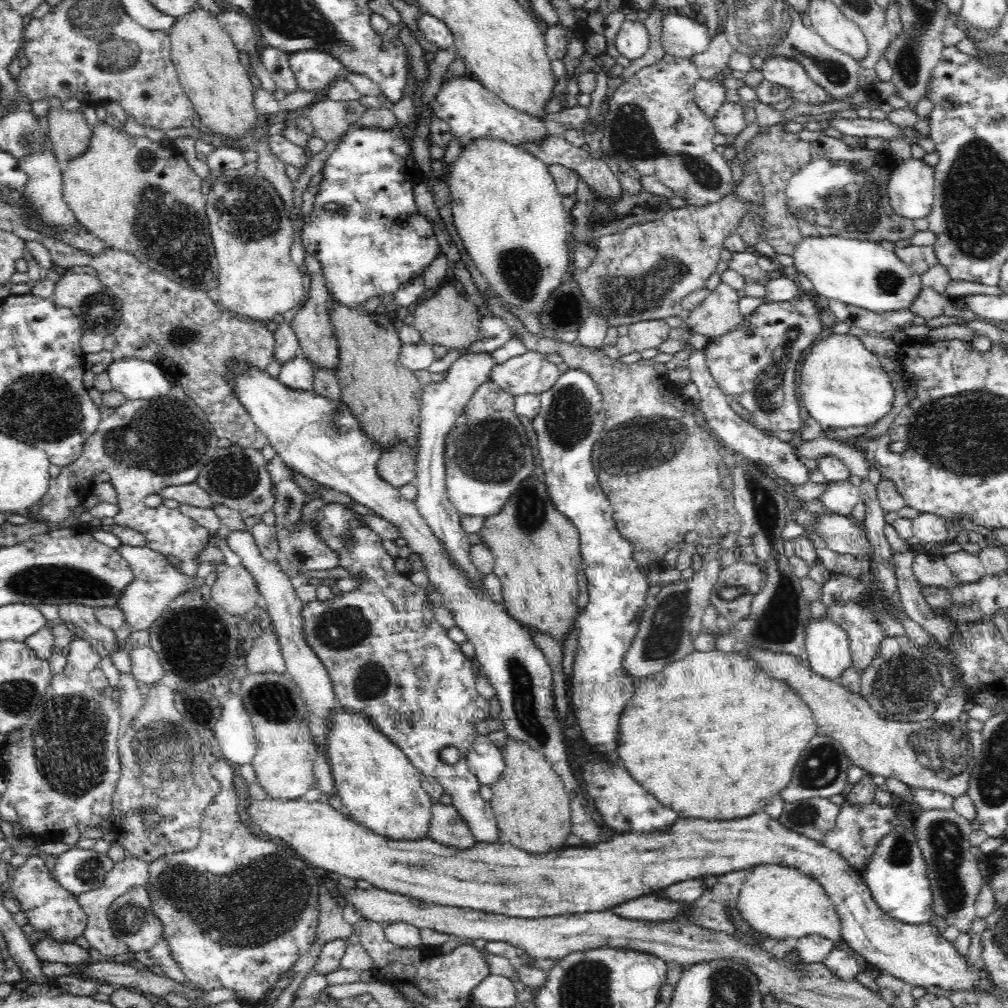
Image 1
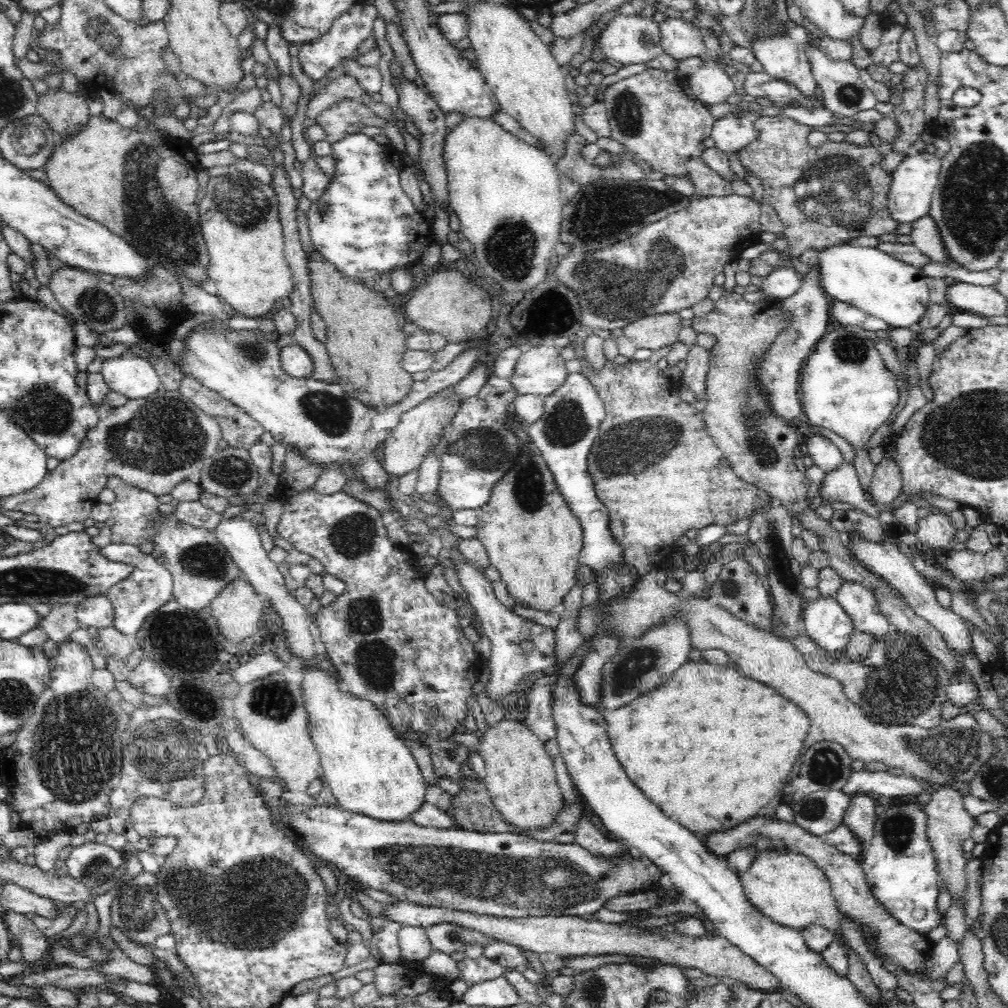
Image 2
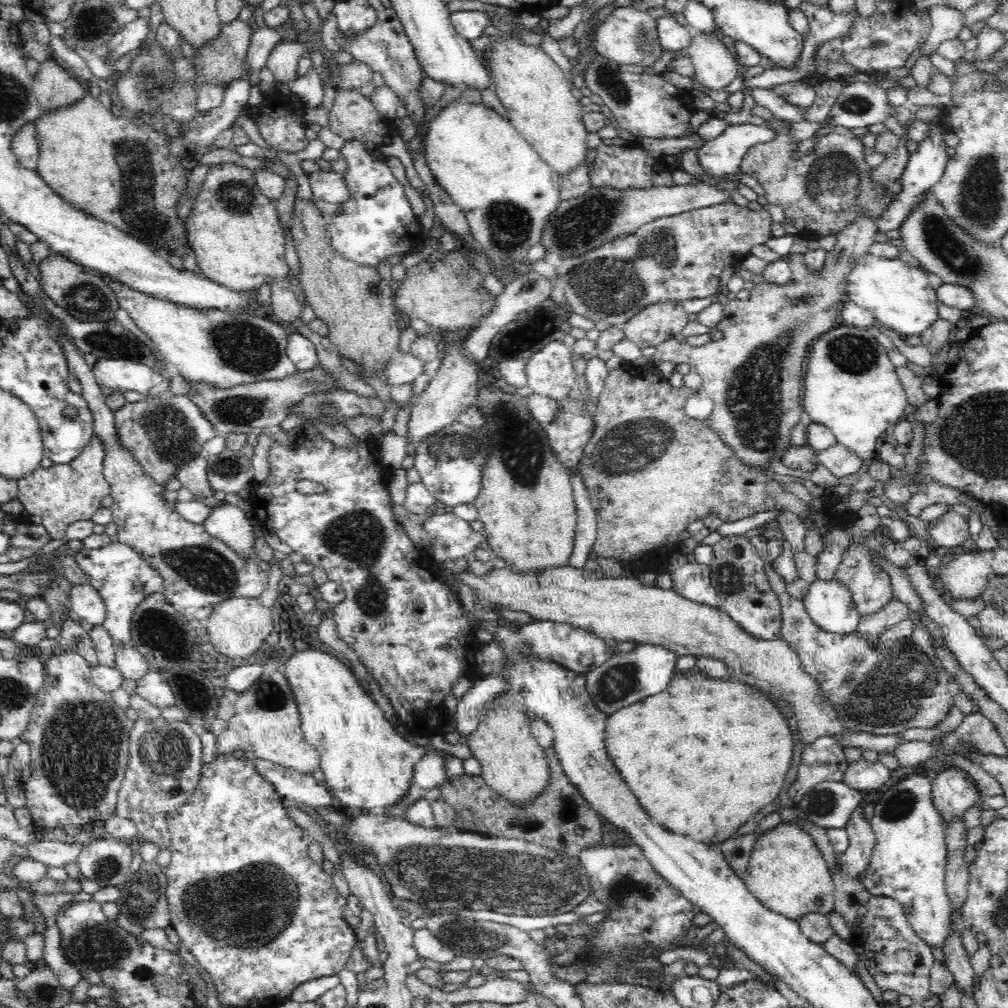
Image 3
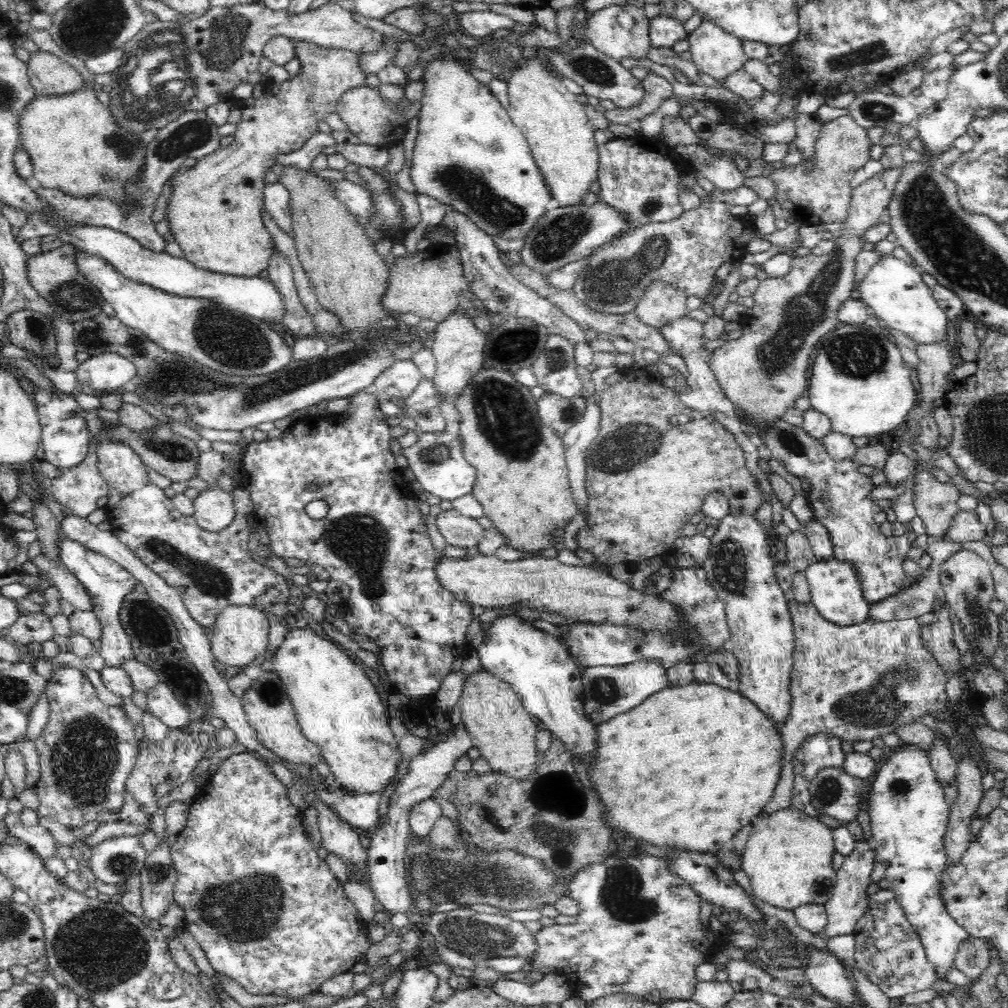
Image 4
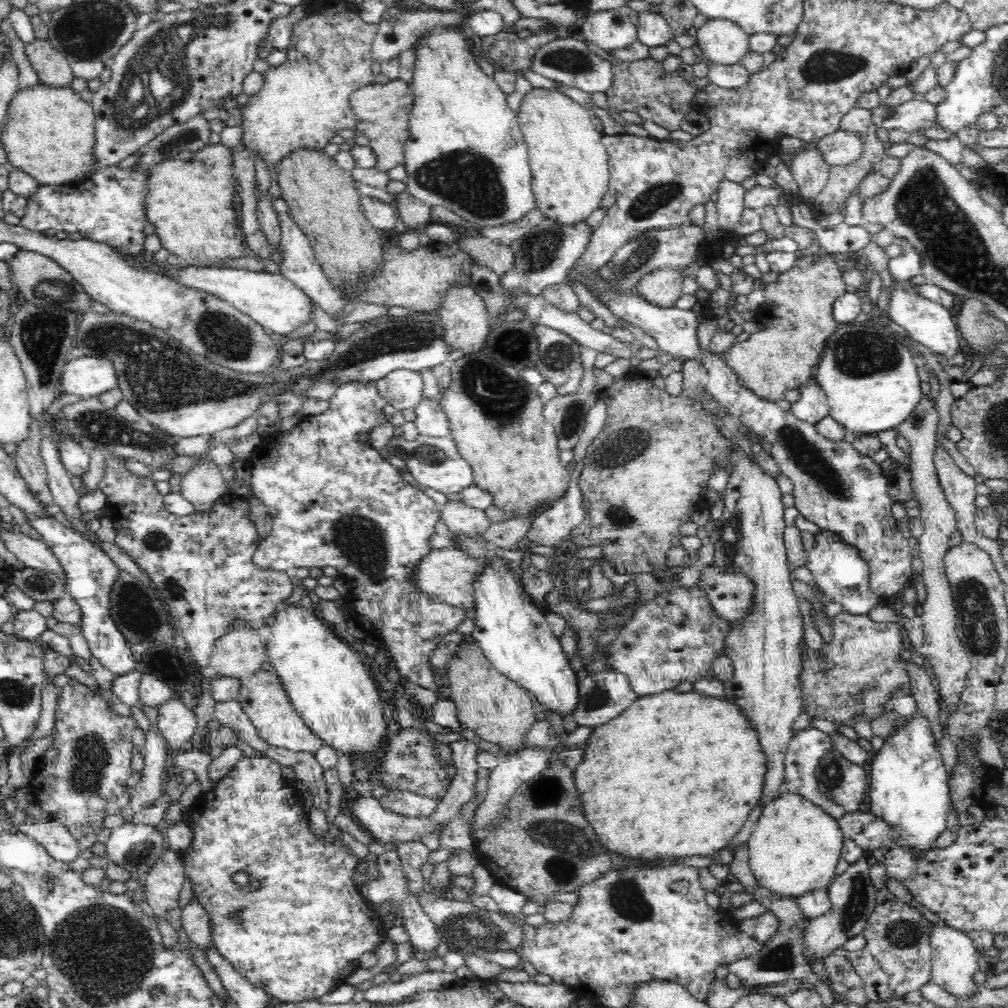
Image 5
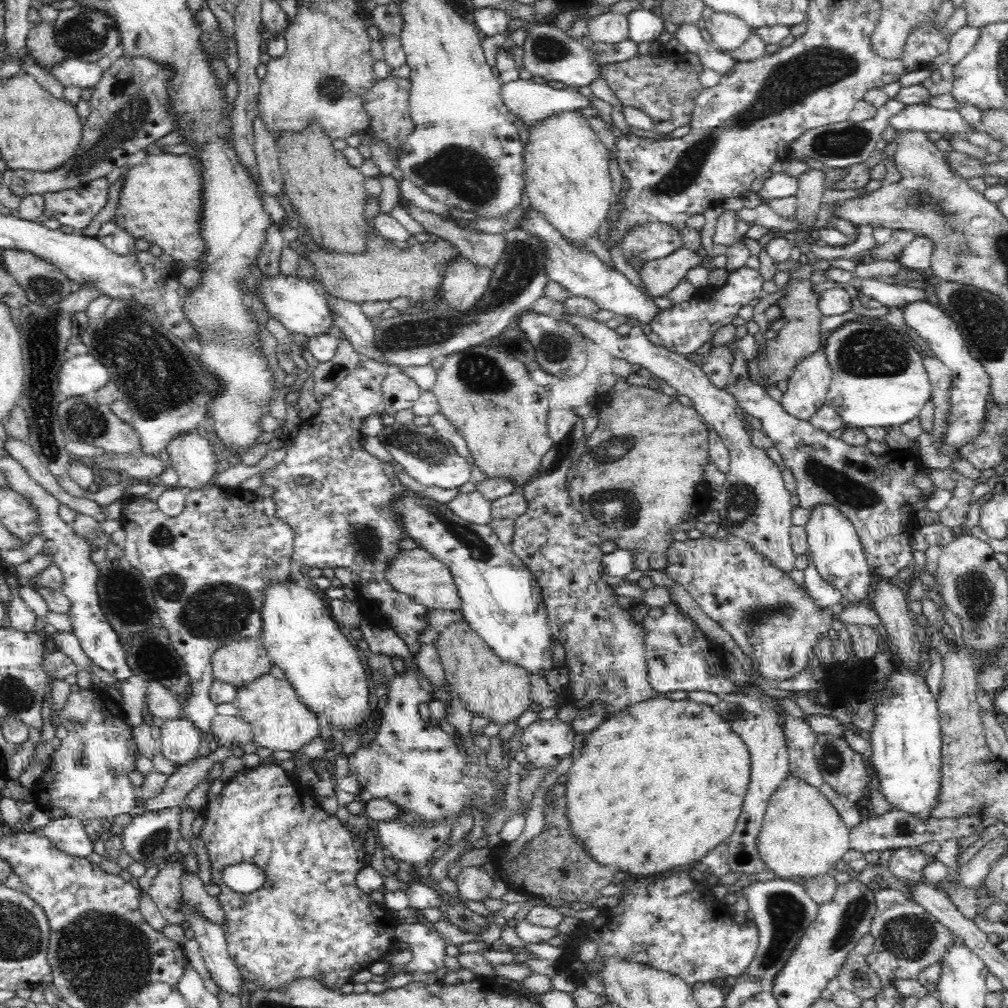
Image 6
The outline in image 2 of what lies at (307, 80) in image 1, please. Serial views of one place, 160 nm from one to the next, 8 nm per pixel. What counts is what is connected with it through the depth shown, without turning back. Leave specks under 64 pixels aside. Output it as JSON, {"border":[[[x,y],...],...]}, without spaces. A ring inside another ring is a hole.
{"border":[[[358,4],[350,13],[341,17],[324,36],[316,41],[299,46],[299,62],[305,74],[314,82],[324,78],[330,70],[338,66],[345,58],[352,58],[359,44],[373,34],[372,25],[378,17],[378,10],[374,5]]]}

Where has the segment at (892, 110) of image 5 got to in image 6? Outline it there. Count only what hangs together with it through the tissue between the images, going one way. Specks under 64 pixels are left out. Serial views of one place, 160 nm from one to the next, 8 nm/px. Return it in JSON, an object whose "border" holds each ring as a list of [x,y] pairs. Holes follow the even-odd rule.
{"border":[[[922,103],[905,106],[902,112],[889,120],[889,125],[897,131],[922,130],[944,134],[968,134],[972,127],[958,110],[942,110]]]}

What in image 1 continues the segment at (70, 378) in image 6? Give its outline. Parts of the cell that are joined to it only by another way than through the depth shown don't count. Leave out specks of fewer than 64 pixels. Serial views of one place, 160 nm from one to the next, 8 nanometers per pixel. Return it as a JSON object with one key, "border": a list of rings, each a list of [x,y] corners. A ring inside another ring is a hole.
{"border":[[[140,358],[115,360],[105,371],[112,382],[112,390],[120,392],[127,400],[150,400],[170,394],[172,380],[168,378],[160,366]]]}

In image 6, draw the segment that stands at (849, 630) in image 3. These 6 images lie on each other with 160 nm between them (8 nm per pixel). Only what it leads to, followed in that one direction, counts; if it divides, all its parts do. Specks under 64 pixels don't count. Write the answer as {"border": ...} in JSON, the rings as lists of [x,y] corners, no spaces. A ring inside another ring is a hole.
{"border":[[[818,505],[810,512],[805,529],[808,533],[811,561],[822,578],[838,588],[850,604],[868,600],[873,585],[873,574],[866,560],[863,544],[859,541],[858,533],[854,525],[850,524],[850,520],[847,520],[834,505]]]}

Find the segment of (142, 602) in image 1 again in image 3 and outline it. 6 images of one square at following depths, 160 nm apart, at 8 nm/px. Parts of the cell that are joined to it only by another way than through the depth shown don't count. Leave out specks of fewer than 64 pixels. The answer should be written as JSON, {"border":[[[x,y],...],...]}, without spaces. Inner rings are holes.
{"border":[[[111,542],[102,548],[82,549],[76,554],[82,570],[92,577],[93,587],[104,599],[106,618],[103,628],[110,634],[116,649],[132,642],[132,615],[136,607],[153,592],[163,592],[164,578],[130,546]]]}

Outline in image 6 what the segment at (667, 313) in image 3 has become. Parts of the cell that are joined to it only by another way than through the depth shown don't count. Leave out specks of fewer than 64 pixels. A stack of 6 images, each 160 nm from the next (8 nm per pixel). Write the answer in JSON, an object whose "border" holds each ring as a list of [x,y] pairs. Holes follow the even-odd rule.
{"border":[[[681,246],[668,257],[648,261],[640,268],[641,280],[652,298],[668,296],[673,288],[688,274],[692,267],[701,264],[702,257],[697,252]]]}

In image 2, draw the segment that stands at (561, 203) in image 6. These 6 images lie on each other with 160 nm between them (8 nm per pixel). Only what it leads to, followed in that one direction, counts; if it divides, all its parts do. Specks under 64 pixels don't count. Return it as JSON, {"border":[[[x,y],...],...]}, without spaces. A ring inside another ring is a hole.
{"border":[[[468,2],[470,8],[464,12],[466,17],[468,38],[472,40],[472,48],[476,51],[474,66],[486,79],[492,92],[501,106],[501,112],[509,114],[516,119],[522,128],[535,136],[540,145],[544,145],[542,151],[553,160],[558,160],[567,154],[566,138],[574,134],[577,122],[574,116],[575,105],[570,101],[568,90],[572,88],[569,77],[565,76],[563,69],[553,57],[549,46],[546,45],[530,29],[530,25],[521,16],[518,10],[512,10],[507,6],[496,6],[486,2]]]}

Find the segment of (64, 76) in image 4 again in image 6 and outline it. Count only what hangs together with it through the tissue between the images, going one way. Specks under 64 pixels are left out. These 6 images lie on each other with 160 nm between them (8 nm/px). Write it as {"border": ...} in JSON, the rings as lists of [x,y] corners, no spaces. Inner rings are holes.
{"border":[[[40,22],[31,26],[27,34],[26,50],[33,58],[38,59],[38,64],[45,70],[52,70],[65,61],[66,53],[54,40],[55,24]]]}

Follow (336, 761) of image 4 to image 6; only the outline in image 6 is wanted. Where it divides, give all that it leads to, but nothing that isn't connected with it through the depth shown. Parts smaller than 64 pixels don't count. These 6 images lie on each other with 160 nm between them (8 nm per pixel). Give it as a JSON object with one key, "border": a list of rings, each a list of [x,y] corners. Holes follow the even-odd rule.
{"border":[[[289,582],[282,586],[268,586],[265,604],[261,612],[263,628],[259,639],[268,651],[271,661],[284,670],[286,678],[295,690],[295,696],[310,712],[326,714],[330,724],[338,730],[356,730],[368,716],[368,676],[362,665],[361,651],[348,641],[339,623],[331,617],[326,602],[317,591],[302,582]]]}

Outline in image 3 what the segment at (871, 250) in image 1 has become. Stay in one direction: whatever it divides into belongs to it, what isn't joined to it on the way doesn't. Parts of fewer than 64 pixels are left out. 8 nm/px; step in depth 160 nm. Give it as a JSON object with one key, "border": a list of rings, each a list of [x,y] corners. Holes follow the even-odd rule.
{"border":[[[868,253],[858,255],[845,274],[843,290],[850,301],[869,310],[876,321],[903,338],[920,335],[939,318],[937,290],[930,285],[928,273],[922,268],[908,266],[899,258],[890,260]]]}

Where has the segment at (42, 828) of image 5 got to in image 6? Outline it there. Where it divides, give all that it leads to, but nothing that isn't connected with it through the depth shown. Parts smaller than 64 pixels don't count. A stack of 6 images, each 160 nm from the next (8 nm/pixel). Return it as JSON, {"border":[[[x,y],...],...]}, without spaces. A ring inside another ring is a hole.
{"border":[[[76,817],[52,819],[50,824],[38,830],[38,833],[68,857],[86,858],[94,851],[94,842],[84,830],[82,821]]]}

